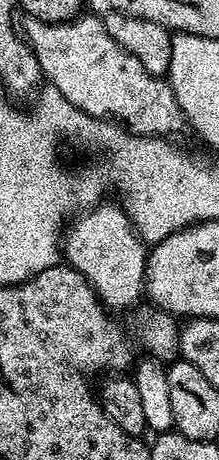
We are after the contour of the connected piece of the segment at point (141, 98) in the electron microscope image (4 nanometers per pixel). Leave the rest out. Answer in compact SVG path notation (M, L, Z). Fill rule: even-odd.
M87 16L64 23L24 19L23 36L36 53L45 80L82 111L119 121L134 134L168 137L184 129L186 122L169 82L148 73L136 57L112 40L99 16Z

